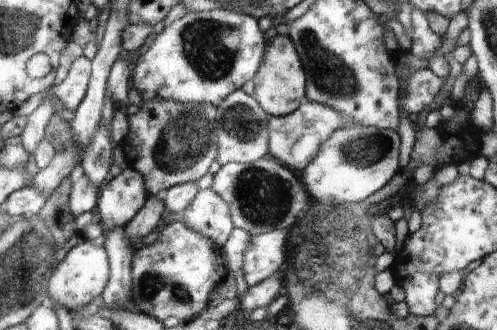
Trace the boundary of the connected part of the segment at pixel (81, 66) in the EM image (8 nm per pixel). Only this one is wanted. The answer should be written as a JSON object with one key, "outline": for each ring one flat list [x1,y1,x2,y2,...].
{"outline":[[80,56,70,66,66,78,57,86,51,87,54,88,54,96,62,102,64,108,76,111,86,96,91,73,91,61]]}

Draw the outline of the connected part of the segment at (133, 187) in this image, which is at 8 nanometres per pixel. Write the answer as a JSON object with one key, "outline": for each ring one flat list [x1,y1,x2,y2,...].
{"outline":[[128,167,99,190,96,217,106,230,125,228,147,203,147,182,133,167]]}

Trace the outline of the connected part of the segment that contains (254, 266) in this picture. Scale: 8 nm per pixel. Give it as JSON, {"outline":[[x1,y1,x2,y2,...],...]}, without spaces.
{"outline":[[276,230,250,236,248,247,244,249,242,271,248,287,262,284,268,276,282,270,284,246,290,231]]}

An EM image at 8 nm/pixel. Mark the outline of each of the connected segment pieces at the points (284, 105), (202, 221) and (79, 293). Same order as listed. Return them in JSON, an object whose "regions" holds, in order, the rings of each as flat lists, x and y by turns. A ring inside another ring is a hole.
{"regions":[[[272,36,264,44,264,57,254,78,254,98,269,116,280,117,291,114,305,98,306,72,298,57,296,46,288,36]],[[211,189,200,190,185,218,195,231,202,232,216,246,223,248,234,226,231,222,228,204]],[[83,240,78,246,70,249,64,260,55,266,47,287,47,303,54,304,53,308,66,308,70,312,82,310,97,297,102,297,110,277,110,256,107,255,103,246]]]}

